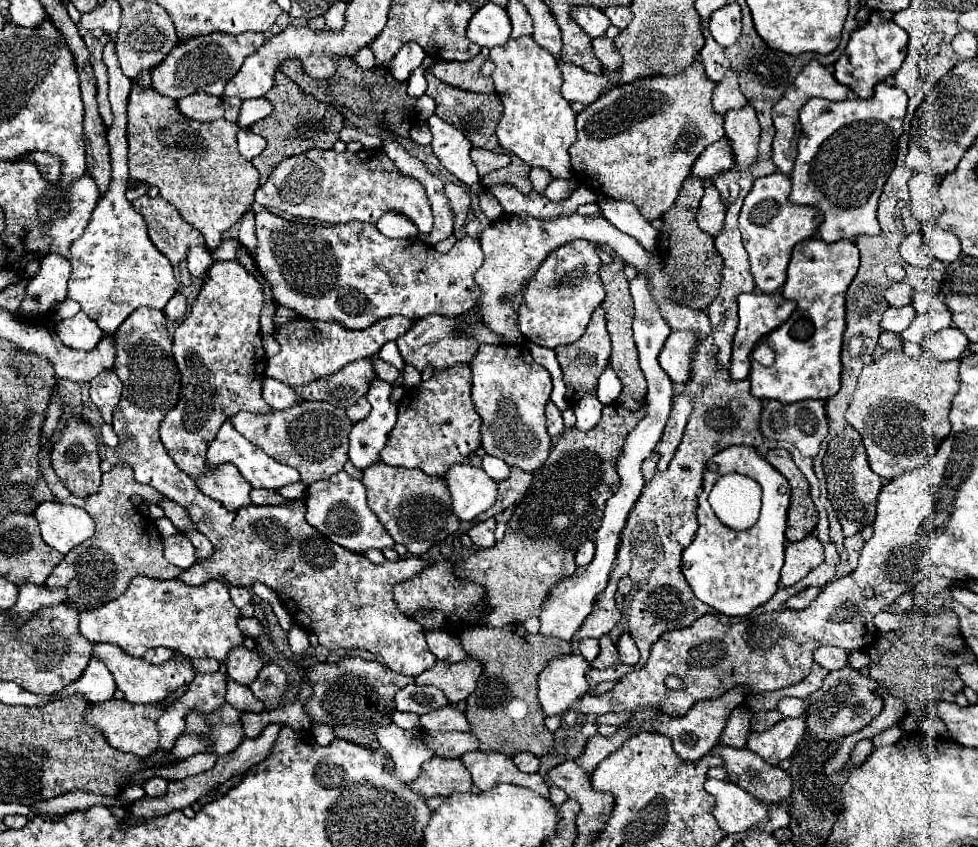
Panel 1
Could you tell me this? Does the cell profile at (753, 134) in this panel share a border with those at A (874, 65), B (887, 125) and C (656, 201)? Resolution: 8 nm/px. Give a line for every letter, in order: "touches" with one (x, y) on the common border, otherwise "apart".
A: apart
B: apart
C: touches (723, 126)

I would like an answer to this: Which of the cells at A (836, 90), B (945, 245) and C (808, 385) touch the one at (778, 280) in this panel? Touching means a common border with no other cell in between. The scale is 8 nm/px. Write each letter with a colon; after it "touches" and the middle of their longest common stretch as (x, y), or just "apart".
A: touches (783, 173)
B: apart
C: touches (790, 257)

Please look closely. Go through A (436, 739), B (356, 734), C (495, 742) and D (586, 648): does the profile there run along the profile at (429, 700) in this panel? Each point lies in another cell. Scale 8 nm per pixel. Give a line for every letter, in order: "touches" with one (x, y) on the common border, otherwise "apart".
A: apart
B: touches (397, 692)
C: apart
D: apart

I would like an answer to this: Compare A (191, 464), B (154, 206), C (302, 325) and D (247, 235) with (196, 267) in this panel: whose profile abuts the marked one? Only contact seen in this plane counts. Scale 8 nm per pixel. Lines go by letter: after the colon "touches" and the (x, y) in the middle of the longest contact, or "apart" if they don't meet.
A: touches (207, 270)
B: touches (191, 246)
C: apart
D: apart

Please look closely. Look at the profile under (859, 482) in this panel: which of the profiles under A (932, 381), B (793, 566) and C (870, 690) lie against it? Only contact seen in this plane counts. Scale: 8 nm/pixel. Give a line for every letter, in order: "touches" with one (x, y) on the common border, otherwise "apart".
A: touches (865, 451)
B: apart
C: apart

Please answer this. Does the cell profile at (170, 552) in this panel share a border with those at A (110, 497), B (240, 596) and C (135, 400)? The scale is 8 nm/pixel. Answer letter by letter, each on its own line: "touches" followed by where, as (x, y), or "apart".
A: touches (167, 559)
B: apart
C: touches (189, 566)

